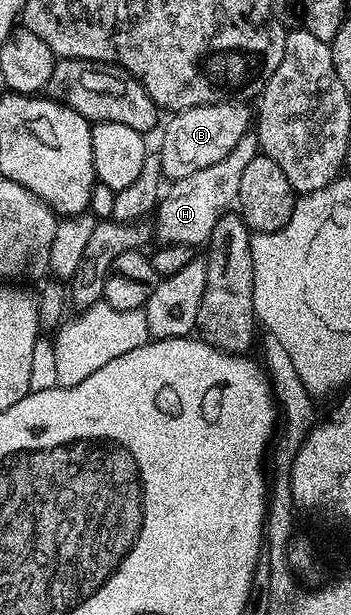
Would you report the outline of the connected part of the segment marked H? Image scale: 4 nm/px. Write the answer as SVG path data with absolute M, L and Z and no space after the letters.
M249 132L238 140L238 144L218 164L210 164L210 168L202 168L202 172L194 172L185 178L175 179L171 183L172 191L161 197L154 211L154 238L157 243L186 244L193 248L202 247L209 241L218 220L229 209L228 206L240 197L242 171L250 160L258 153L255 133Z

